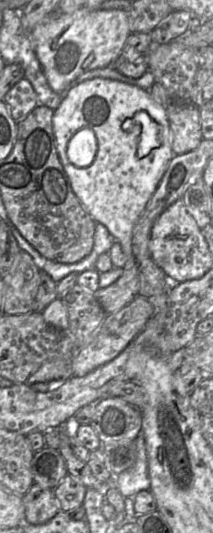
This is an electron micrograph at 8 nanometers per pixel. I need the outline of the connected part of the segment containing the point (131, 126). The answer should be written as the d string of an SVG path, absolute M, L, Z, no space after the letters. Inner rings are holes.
M93 78L89 80L85 80L76 86L70 88L69 90L65 90L63 93L63 100L60 104L60 106L54 111L53 114L53 131L56 139L56 149L61 161L61 164L66 172L66 174L69 177L72 189L85 208L85 210L89 213L89 215L96 221L96 223L103 224L111 233L111 235L114 237L115 242L118 242L121 245L122 251L125 255L125 265L123 267L123 273L121 277L111 284L110 286L98 289L95 292L95 295L101 304L102 308L106 312L106 314L114 314L120 311L123 307L125 307L127 304L132 302L132 300L139 294L139 271L138 271L138 263L136 261L133 248L132 248L132 233L133 229L145 210L148 202L150 201L151 197L155 193L164 173L167 170L167 167L171 161L171 159L175 156L173 153L172 147L171 147L171 128L168 121L167 116L167 110L166 106L158 103L153 99L150 92L144 89L141 89L135 85L131 85L125 82L117 81L117 80L111 80L111 79L105 79L105 78ZM81 129L91 129L97 138L97 144L98 144L98 150L97 155L94 160L94 162L86 167L86 168L79 168L73 165L67 155L67 149L68 144L71 138Z

